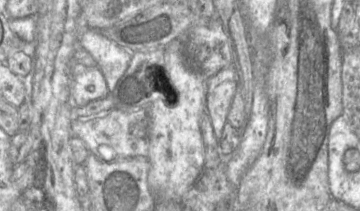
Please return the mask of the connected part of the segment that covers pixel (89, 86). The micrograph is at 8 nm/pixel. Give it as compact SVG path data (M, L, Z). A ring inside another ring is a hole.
M75 66L71 80L72 105L84 106L92 100L99 99L109 93L105 78L98 66Z

